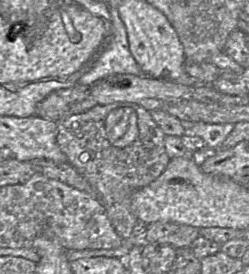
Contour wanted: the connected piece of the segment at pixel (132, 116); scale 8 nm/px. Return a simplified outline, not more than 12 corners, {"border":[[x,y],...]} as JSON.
{"border":[[135,103],[57,121],[56,141],[117,234],[139,223],[132,195],[171,161]]}

